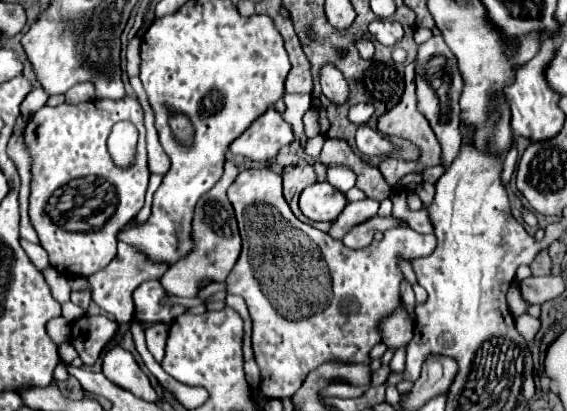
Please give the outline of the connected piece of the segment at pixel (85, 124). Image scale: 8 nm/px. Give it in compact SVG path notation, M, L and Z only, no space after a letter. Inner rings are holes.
M127 96L119 102L93 100L81 104L63 102L55 108L43 106L27 122L24 140L31 156L29 218L49 254L49 264L61 274L89 277L113 260L117 234L143 208L149 180L143 110L137 100ZM119 120L129 120L139 130L135 162L127 168L113 164L107 150L107 136Z

